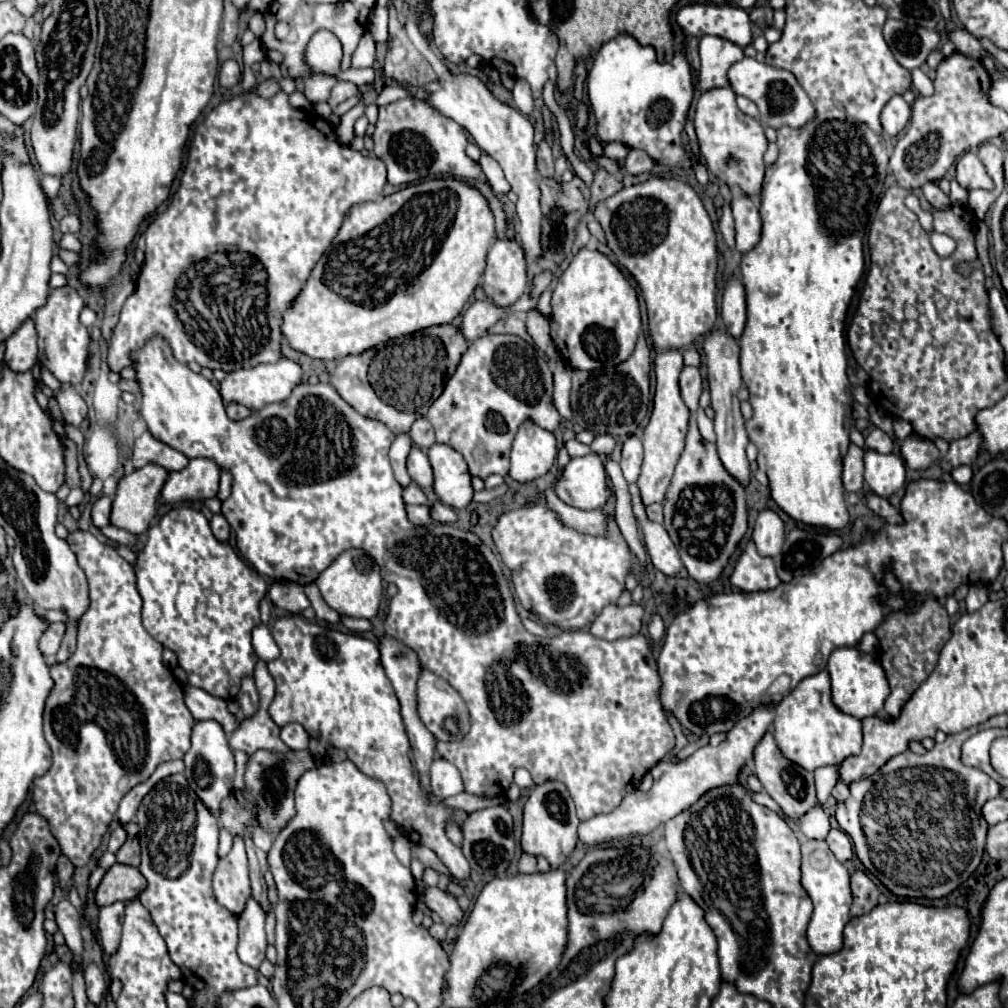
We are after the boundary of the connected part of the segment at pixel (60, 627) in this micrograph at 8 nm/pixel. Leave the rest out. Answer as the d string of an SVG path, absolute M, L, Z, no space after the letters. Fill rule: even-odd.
M51 623L49 629L43 633L41 641L39 641L39 649L41 653L51 661L55 657L55 653L61 647L61 639L65 635L65 623Z

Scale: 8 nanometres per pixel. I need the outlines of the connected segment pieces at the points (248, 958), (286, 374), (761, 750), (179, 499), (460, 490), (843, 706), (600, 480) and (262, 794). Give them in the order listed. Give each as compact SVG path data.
M249 899L245 911L238 915L237 921L239 959L258 969L266 958L268 947L265 939L265 911L253 899Z
M281 357L277 363L259 363L255 367L237 369L237 371L229 373L227 379L221 381L219 393L225 403L235 401L235 403L241 403L249 409L263 409L269 403L279 403L279 401L287 399L287 395L291 395L293 387L301 383L301 377L303 377L301 365L291 359Z
M767 731L763 735L763 739L757 743L757 747L753 751L753 761L755 761L755 775L763 783L765 791L781 805L781 809L787 817L797 819L799 815L803 815L805 811L815 807L815 779L813 779L813 773L797 767L787 757L783 757L783 753L779 751L771 731Z
M191 459L189 465L181 471L169 473L159 505L187 503L187 501L205 501L217 495L221 469L211 459Z
M443 443L431 445L427 455L435 473L433 489L439 499L455 509L467 507L473 499L473 485L463 455Z
M839 647L831 653L827 671L831 673L833 703L841 711L845 711L857 719L865 719L865 717L877 715L883 709L883 703L889 695L889 683L887 683L887 675L885 675L881 663L871 653L863 653L857 647Z
M597 453L575 457L563 469L563 479L555 485L555 493L567 505L579 509L597 509L613 495L607 485L607 473Z
M257 751L251 755L251 761L245 771L245 783L261 807L257 821L265 831L269 831L269 833L281 831L287 825L287 821L295 815L295 801L293 801L295 783L299 779L299 775L313 765L315 765L315 757L311 751L293 751L287 755L277 755L271 751Z

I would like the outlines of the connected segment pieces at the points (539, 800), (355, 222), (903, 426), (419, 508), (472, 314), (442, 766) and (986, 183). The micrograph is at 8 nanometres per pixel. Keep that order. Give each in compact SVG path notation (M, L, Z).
M547 781L547 783L535 785L523 807L521 847L523 847L523 851L527 851L531 855L547 857L551 867L561 867L577 845L577 825L579 825L579 819L575 813L575 803L573 803L565 783Z
M455 177L427 179L379 201L353 205L305 287L283 313L281 333L295 351L321 361L335 361L431 325L451 323L479 285L493 239L495 217L487 199L479 189Z
M895 419L895 421L893 421L893 429L895 429L895 437L897 437L899 441L903 441L907 435L913 433L911 423L907 423L905 419Z
M407 505L407 515L413 525L425 525L431 519L427 505Z
M487 299L475 301L465 311L465 317L463 317L463 323L461 323L465 339L471 343L471 341L487 335L487 329L491 325L495 325L507 313L511 313L511 309L507 309L507 307L495 307L495 303L487 303Z
M435 759L431 765L431 789L437 797L445 799L463 791L463 781L459 769L447 759Z
M973 151L959 157L959 161L957 161L957 181L967 191L971 191L971 189L989 189L991 191L991 189L995 189L995 183L987 175L985 165L981 163L981 159Z

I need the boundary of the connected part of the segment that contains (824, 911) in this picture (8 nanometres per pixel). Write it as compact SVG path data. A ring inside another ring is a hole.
M815 839L803 841L801 843L801 853L803 853L801 883L807 889L813 905L815 905L815 911L813 911L809 927L807 927L809 945L813 947L813 951L817 955L835 953L843 947L843 929L845 929L847 921L851 919L849 917L849 907L851 907L851 901L853 901L851 889L849 889L851 873L843 863L839 863L835 859L835 855L831 855L831 849L827 847L825 841L815 841Z

